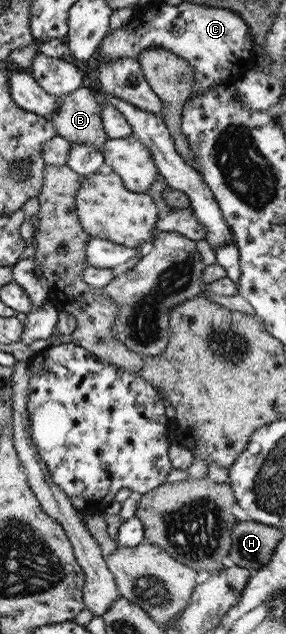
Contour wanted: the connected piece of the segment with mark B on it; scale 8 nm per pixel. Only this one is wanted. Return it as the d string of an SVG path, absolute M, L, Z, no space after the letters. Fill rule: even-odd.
M78 87L59 97L59 101L60 109L50 118L58 135L71 143L87 143L102 151L109 137L101 121L102 107L89 88Z

